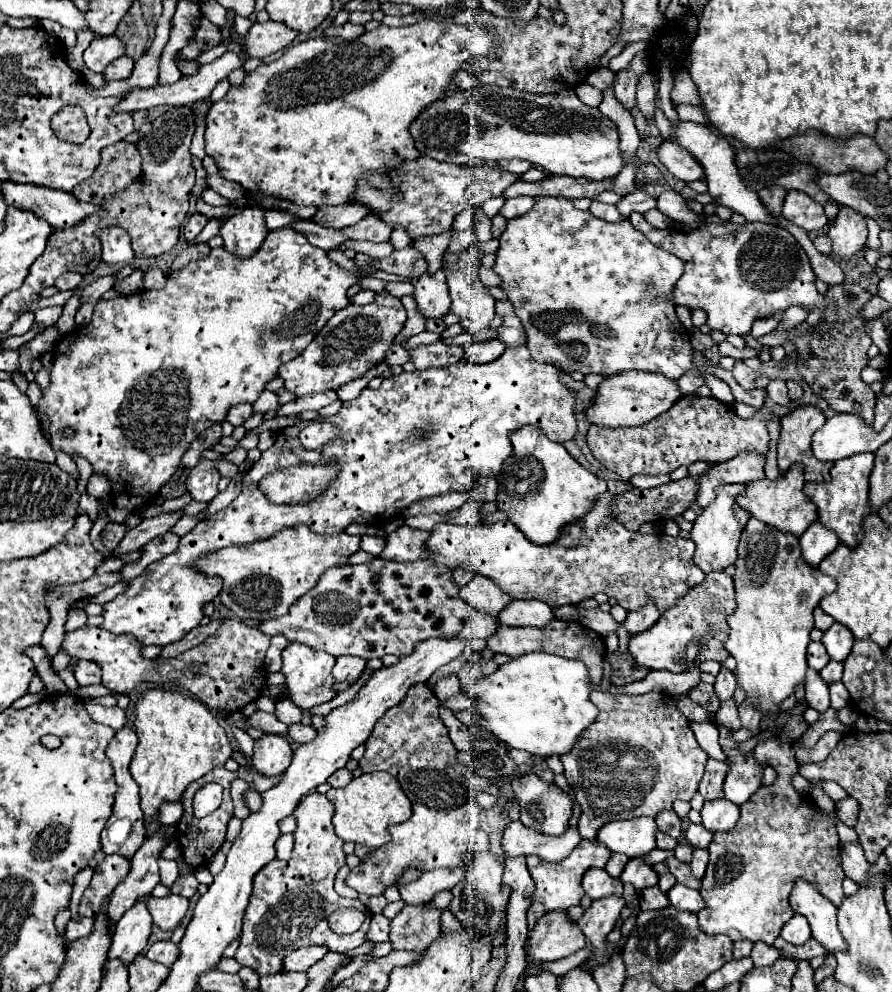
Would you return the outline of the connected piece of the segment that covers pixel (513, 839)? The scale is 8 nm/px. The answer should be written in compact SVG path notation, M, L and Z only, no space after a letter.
M512 821L504 829L502 849L512 859L536 855L542 861L558 863L560 859L564 859L572 853L572 849L580 843L580 839L582 837L578 835L578 831L570 829L570 827L560 837L548 837L548 835L540 835L540 833L524 827L520 821Z

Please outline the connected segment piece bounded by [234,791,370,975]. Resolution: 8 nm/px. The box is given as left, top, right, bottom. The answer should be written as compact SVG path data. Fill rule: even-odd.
M314 791L302 799L292 815L296 817L292 857L288 861L274 859L256 873L250 905L244 915L240 947L234 955L240 965L252 967L260 975L282 971L282 959L296 951L296 947L316 943L336 951L348 951L360 947L368 933L370 913L366 905L360 899L340 897L332 887L338 869L346 865L346 853L342 849L344 841L336 837L332 827L332 803L326 795ZM340 909L358 909L366 913L366 921L356 933L338 935L328 927L328 917Z

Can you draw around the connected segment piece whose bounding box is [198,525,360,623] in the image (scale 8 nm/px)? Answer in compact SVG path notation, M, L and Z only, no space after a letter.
M300 525L282 531L272 539L232 545L210 553L198 563L198 567L206 575L220 575L224 579L220 599L236 613L238 619L246 623L260 623L286 615L292 603L308 593L326 569L348 563L348 557L358 549L360 537L350 537L346 533L326 537Z

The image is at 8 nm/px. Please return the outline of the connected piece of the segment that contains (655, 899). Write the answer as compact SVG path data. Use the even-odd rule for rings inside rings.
M658 885L648 887L641 891L639 896L640 910L660 910L669 906L667 894L660 891Z

